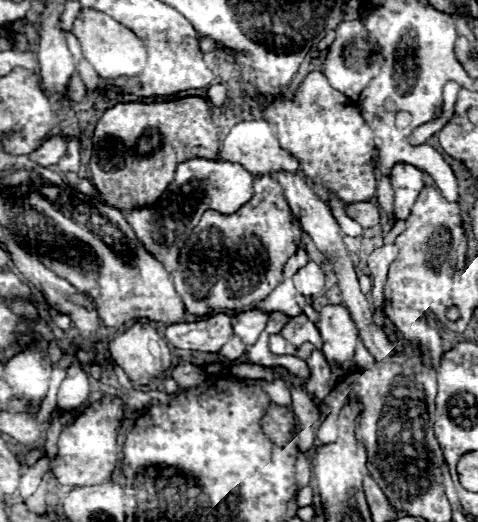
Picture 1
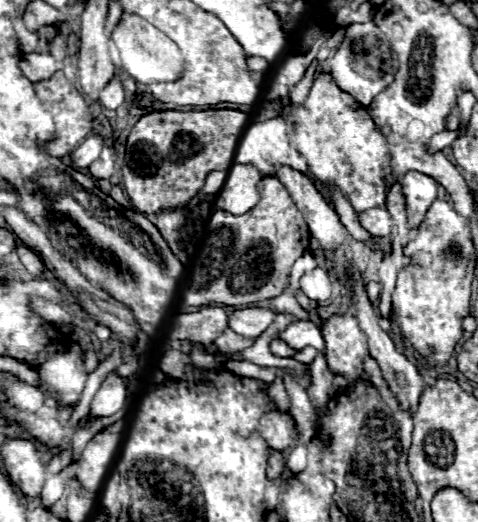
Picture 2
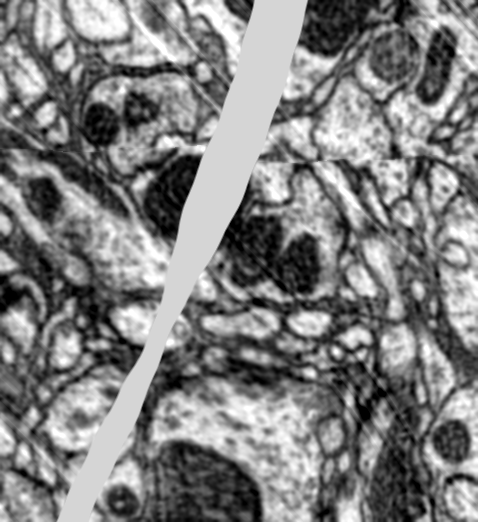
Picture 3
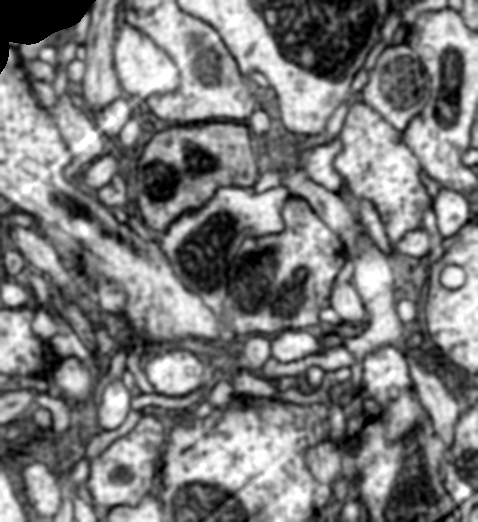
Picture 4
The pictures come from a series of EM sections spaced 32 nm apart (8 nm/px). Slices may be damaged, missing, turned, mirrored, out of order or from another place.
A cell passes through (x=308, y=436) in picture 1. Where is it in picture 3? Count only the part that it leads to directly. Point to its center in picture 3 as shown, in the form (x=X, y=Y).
(x=329, y=466)

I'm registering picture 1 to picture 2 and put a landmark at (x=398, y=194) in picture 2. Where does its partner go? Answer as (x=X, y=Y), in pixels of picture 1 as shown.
(x=387, y=186)

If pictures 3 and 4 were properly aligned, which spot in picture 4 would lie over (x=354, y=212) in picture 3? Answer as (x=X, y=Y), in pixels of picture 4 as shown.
(x=354, y=243)

